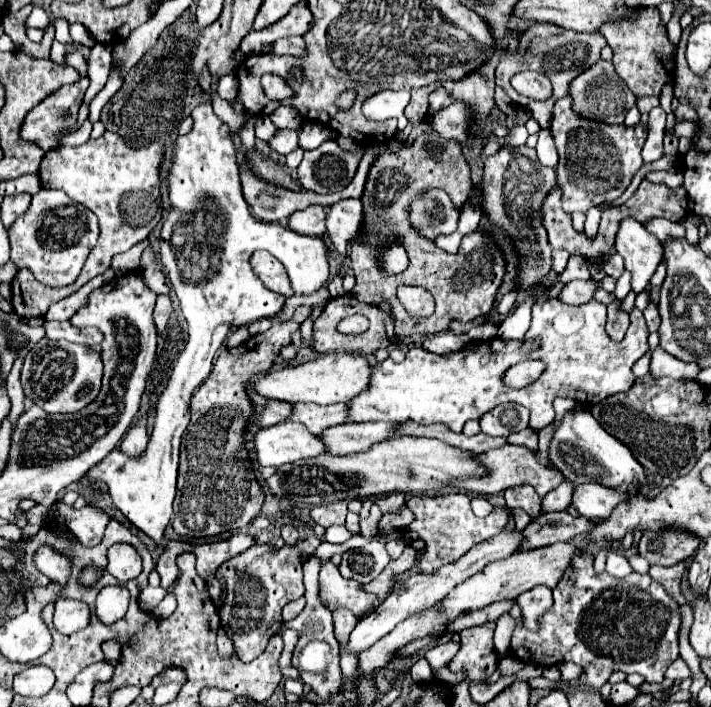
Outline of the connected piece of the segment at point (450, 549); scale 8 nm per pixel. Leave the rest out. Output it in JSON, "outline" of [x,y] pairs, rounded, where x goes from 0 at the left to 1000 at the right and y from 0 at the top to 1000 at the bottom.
{"outline":[[[626,696],[623,702],[612,702],[612,704],[609,702],[581,702],[572,710],[572,716],[584,727],[578,750],[586,752],[589,761],[598,764],[601,769],[601,786],[586,789],[586,801],[592,803],[595,812],[603,812],[603,806],[615,806],[615,801],[640,795],[671,767],[679,767],[688,758],[705,752],[710,741],[716,738],[713,719],[696,719],[685,733],[671,733],[660,710],[662,710],[660,702],[648,696]]]}

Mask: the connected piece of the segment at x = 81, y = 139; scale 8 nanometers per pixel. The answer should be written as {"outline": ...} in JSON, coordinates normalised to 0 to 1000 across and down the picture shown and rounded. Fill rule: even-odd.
{"outline":[[[121,168],[115,180],[110,185],[89,194],[86,197],[84,205],[113,207],[118,204],[127,195],[129,178],[129,174],[124,168]]]}

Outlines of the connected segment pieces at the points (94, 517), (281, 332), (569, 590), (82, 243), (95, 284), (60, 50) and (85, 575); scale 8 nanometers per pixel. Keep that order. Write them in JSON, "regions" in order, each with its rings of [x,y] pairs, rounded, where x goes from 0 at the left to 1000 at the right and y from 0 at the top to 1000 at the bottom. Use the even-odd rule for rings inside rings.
{"regions":[[[[94,713],[77,716],[77,733],[86,736],[117,772],[136,772],[145,764],[148,744],[153,738],[153,730],[131,716],[120,716],[114,721],[105,721]]],[[[392,455],[333,492],[314,492],[297,529],[269,560],[269,597],[255,620],[249,702],[243,710],[243,750],[252,758],[291,761],[336,750],[367,724],[373,696],[359,679],[347,651],[350,639],[342,631],[342,611],[356,588],[345,543],[361,526],[376,526],[401,487],[409,487],[409,472]]],[[[817,772],[814,781],[806,786],[803,798],[809,806],[795,806],[786,826],[778,832],[781,854],[758,874],[758,891],[744,891],[730,877],[722,888],[719,900],[719,919],[722,922],[744,922],[744,934],[755,934],[761,942],[783,942],[789,936],[809,936],[823,945],[823,953],[814,959],[817,967],[831,967],[834,976],[842,976],[854,959],[865,948],[876,950],[896,950],[904,953],[910,965],[932,965],[935,948],[947,934],[955,928],[952,917],[952,894],[955,894],[955,860],[949,849],[938,843],[930,826],[924,826],[913,812],[885,812],[879,818],[857,815],[854,809],[840,812],[834,803],[834,784],[826,772]]],[[[58,266],[46,277],[41,297],[13,322],[15,371],[24,382],[38,379],[63,405],[94,405],[108,396],[136,337],[139,317],[128,297],[103,289],[86,269]]],[[[142,388],[142,390],[131,393],[131,396],[125,396],[111,413],[100,416],[100,419],[83,424],[83,427],[77,427],[77,430],[69,436],[69,441],[63,444],[63,453],[97,453],[97,450],[122,427],[125,416],[128,416],[131,410],[136,410],[142,402],[148,402],[153,393],[156,393],[156,388]]],[[[79,57],[75,58],[73,69],[70,74],[70,83],[84,93],[93,93],[91,89],[91,79],[94,78],[94,69],[91,64],[86,62],[84,59],[80,59]]],[[[120,803],[114,812],[111,812],[111,826],[120,829],[120,832],[128,832],[136,826],[142,809],[136,803]]]]}

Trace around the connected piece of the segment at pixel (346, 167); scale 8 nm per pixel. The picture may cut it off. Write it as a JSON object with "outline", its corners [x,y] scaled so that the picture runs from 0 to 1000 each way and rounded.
{"outline":[[[454,201],[446,212],[429,215],[426,229],[418,238],[418,255],[435,272],[446,272],[446,274],[477,272],[485,263],[491,263],[491,257],[496,255],[499,240],[502,240],[511,218],[513,218],[513,212],[508,207],[502,207],[499,215],[485,215],[485,212],[477,209],[474,201]]]}

